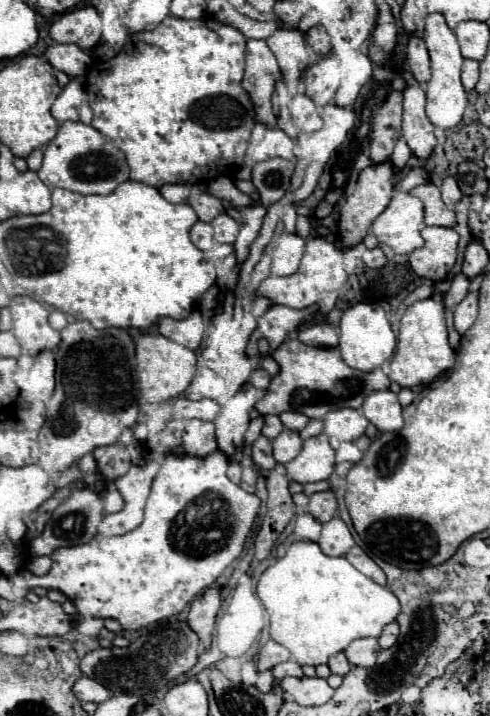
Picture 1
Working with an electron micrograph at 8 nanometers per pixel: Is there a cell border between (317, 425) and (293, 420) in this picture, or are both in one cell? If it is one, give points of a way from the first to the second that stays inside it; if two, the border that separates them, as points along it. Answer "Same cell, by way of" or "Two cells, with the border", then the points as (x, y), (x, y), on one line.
Two cells, with the border (299, 432), (302, 429), (304, 429), (304, 427), (308, 424), (309, 418)

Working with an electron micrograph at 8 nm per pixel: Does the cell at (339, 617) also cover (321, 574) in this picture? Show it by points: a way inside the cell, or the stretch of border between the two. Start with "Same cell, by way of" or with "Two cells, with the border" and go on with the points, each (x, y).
Same cell, by way of (331, 596)

